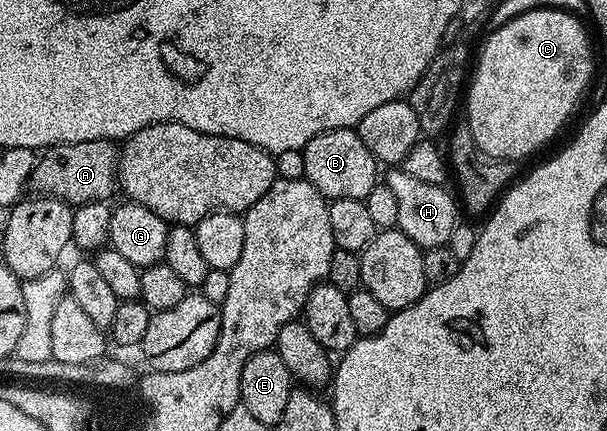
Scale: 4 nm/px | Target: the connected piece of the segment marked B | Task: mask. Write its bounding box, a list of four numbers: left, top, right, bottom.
[304,129,378,198]

